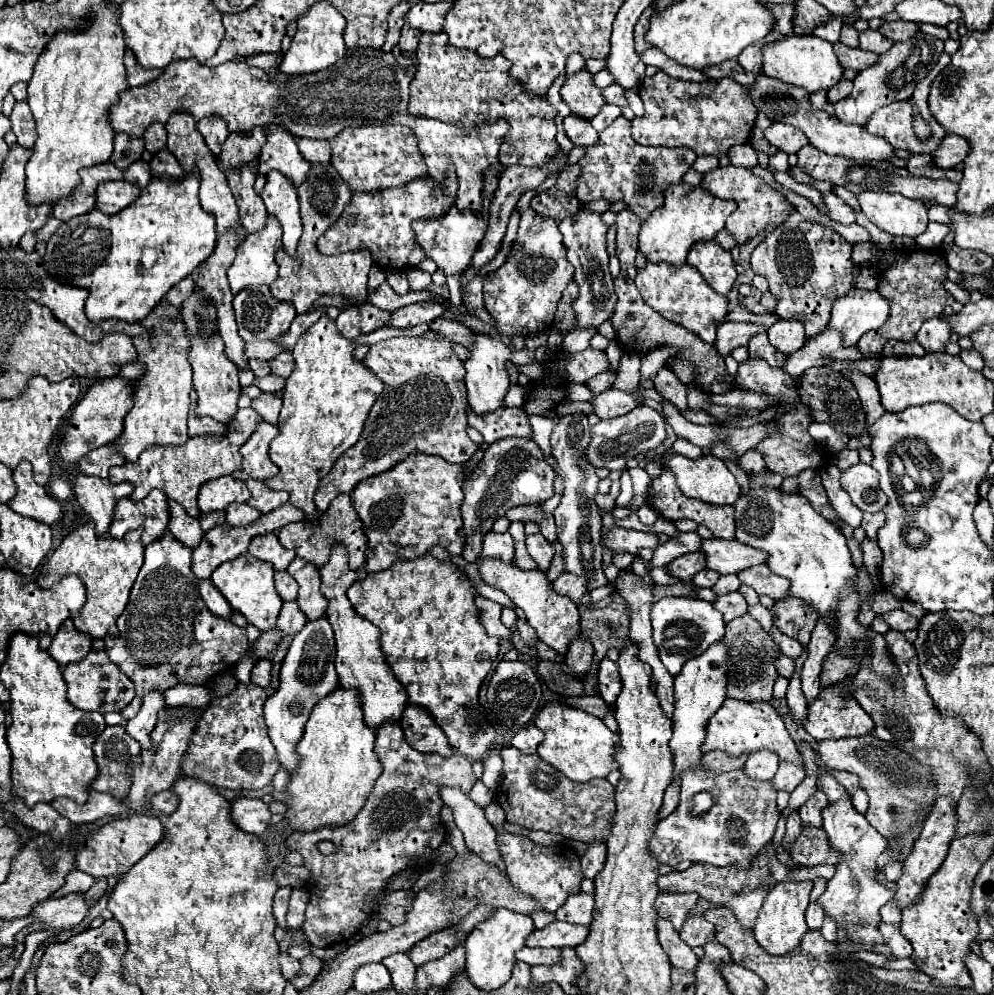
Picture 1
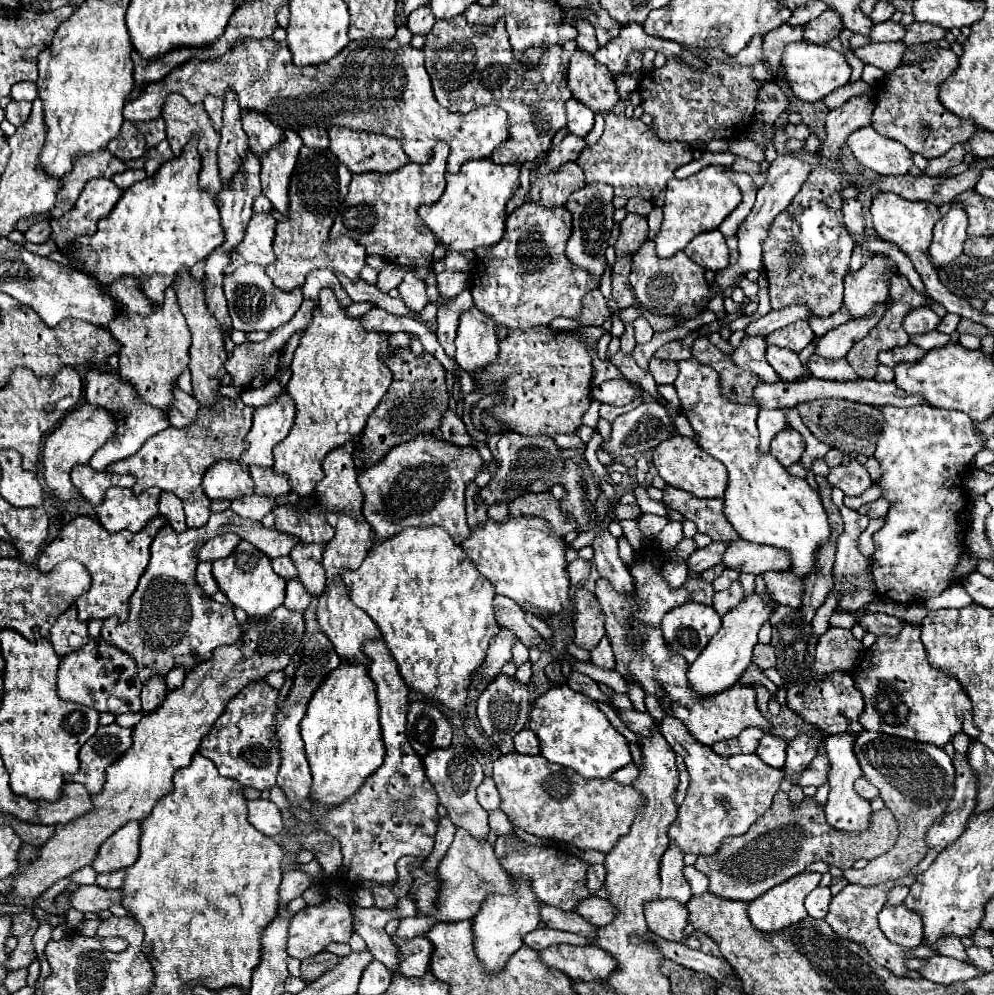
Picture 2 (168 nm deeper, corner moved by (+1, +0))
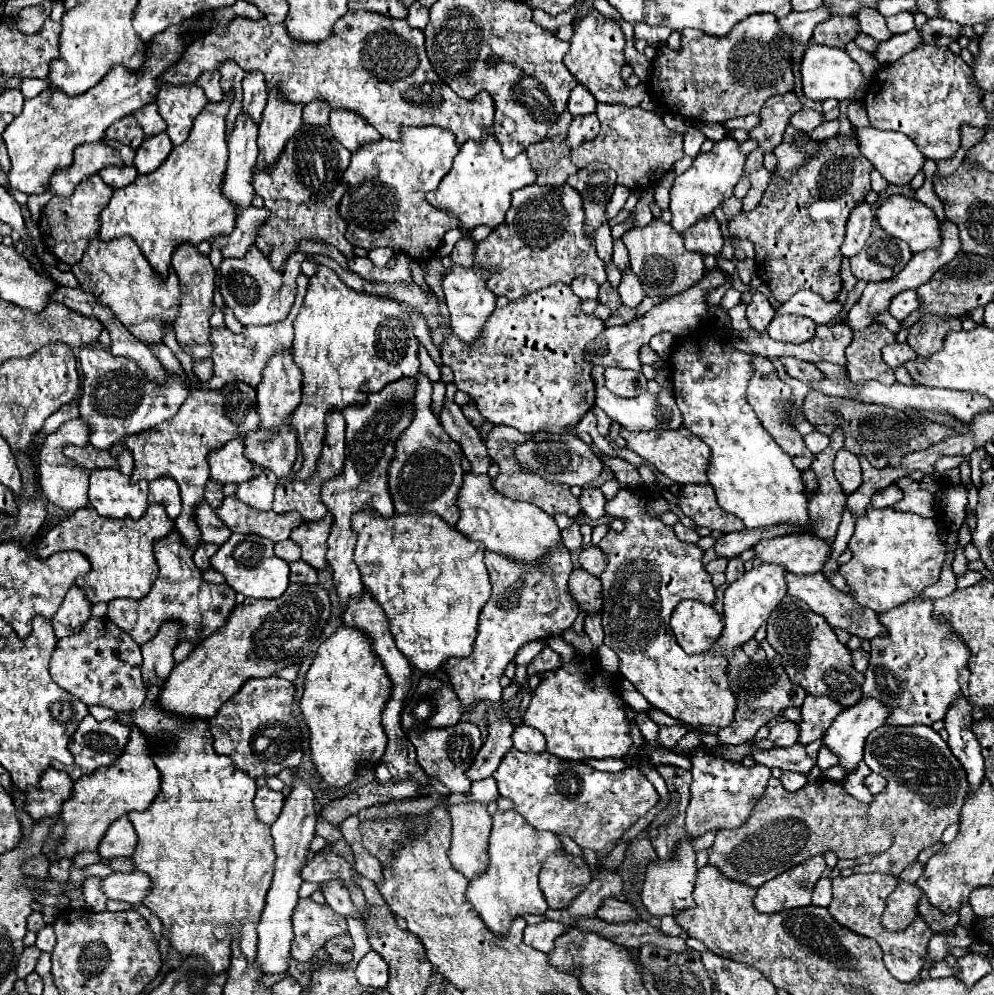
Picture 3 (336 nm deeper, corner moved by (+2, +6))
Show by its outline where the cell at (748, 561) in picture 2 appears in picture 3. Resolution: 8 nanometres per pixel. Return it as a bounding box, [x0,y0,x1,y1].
[755,533,833,575]

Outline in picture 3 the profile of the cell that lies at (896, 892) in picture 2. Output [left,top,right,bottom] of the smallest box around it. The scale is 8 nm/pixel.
[901,861,925,883]

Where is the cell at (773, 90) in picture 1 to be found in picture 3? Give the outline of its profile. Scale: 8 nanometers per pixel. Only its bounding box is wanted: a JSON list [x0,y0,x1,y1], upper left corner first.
[857,127,925,185]

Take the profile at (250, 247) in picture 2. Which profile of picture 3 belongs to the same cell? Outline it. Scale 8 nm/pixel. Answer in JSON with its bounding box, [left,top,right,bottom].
[211,205,269,257]

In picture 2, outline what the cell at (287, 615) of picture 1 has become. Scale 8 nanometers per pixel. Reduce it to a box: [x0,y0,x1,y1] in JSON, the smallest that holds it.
[284,581,310,611]

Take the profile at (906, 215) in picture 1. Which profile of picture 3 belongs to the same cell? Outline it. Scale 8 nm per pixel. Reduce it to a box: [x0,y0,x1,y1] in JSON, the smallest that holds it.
[877,197,941,253]

